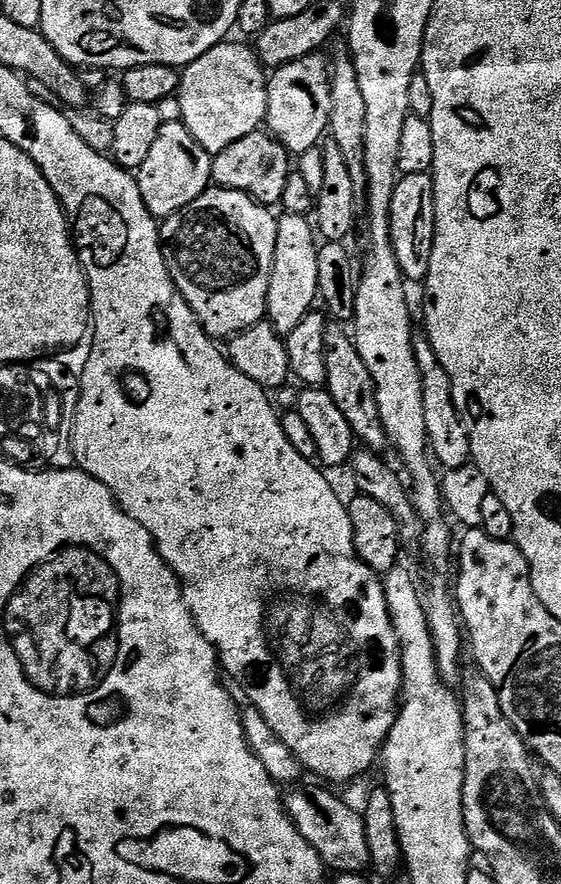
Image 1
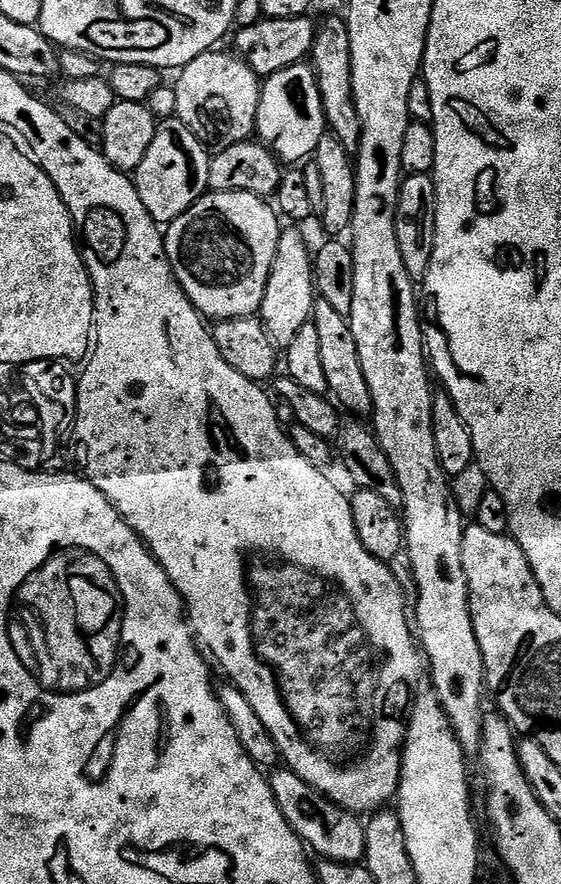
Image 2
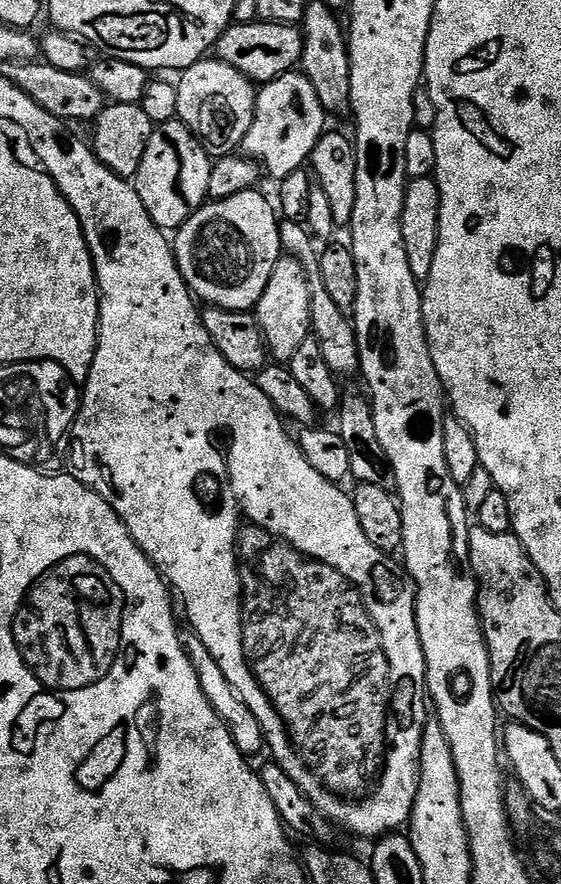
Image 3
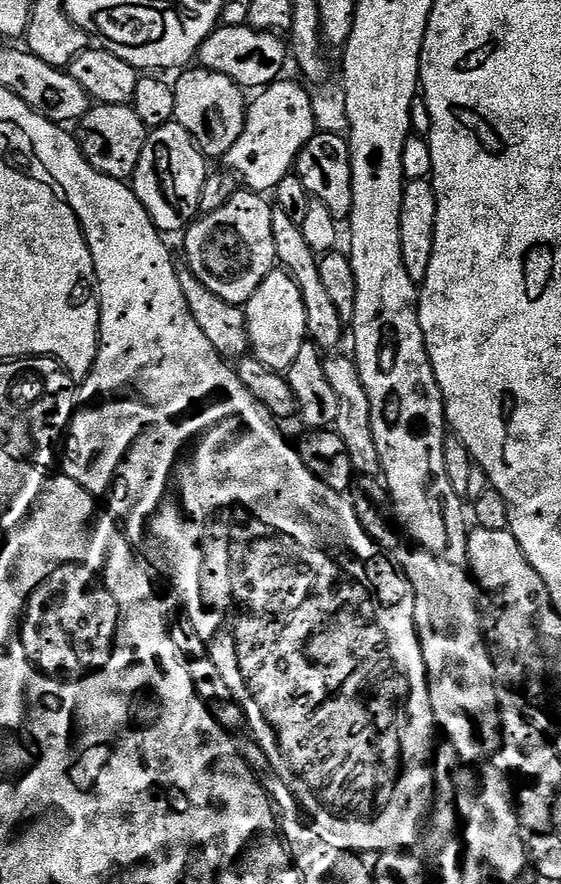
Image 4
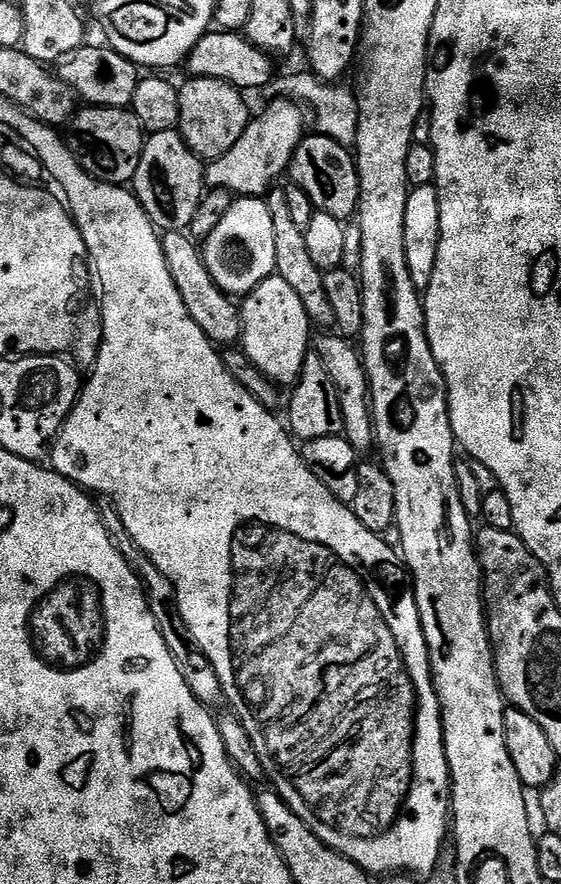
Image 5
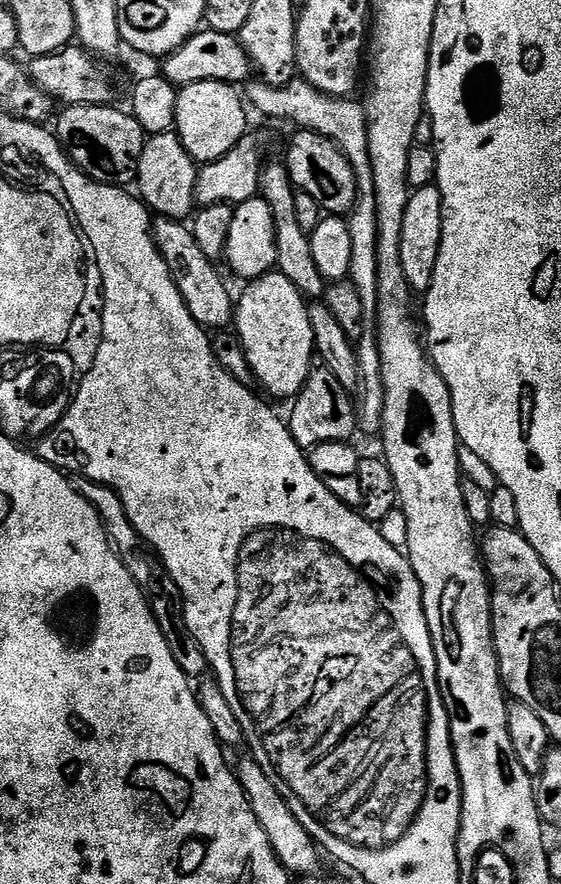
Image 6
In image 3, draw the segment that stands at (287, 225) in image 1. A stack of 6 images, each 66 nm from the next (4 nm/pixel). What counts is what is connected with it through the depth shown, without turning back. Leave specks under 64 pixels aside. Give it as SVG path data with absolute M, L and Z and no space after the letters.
M281 258L266 282L266 290L254 309L256 321L260 323L260 333L264 335L264 344L268 355L276 362L291 362L298 346L306 342L311 333L310 290L299 263L291 258Z

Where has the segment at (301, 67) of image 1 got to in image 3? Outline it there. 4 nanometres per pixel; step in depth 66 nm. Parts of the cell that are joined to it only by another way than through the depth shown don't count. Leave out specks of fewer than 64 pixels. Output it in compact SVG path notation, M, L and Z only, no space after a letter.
M287 72L285 76L271 80L257 91L254 118L244 139L243 151L267 175L269 172L273 181L285 180L309 163L312 153L315 152L315 144L326 132L324 119L326 113L322 102L318 102L318 94L314 94L314 86L310 86L303 72Z

